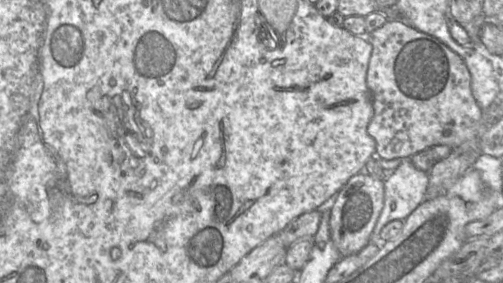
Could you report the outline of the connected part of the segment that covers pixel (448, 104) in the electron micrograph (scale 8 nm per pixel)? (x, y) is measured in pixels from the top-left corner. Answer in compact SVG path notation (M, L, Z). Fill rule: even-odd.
M400 17L389 18L366 38L373 47L366 82L374 111L367 132L375 140L375 156L409 159L437 145L454 149L480 133L483 110L472 95L470 72L457 53Z

